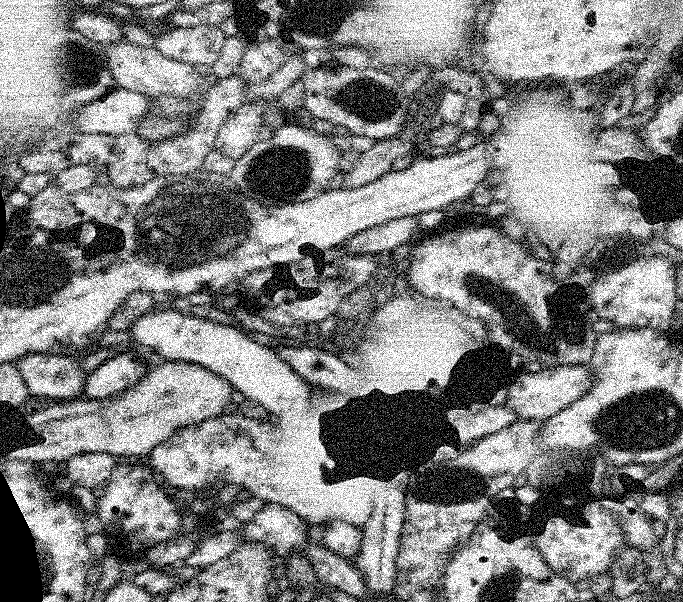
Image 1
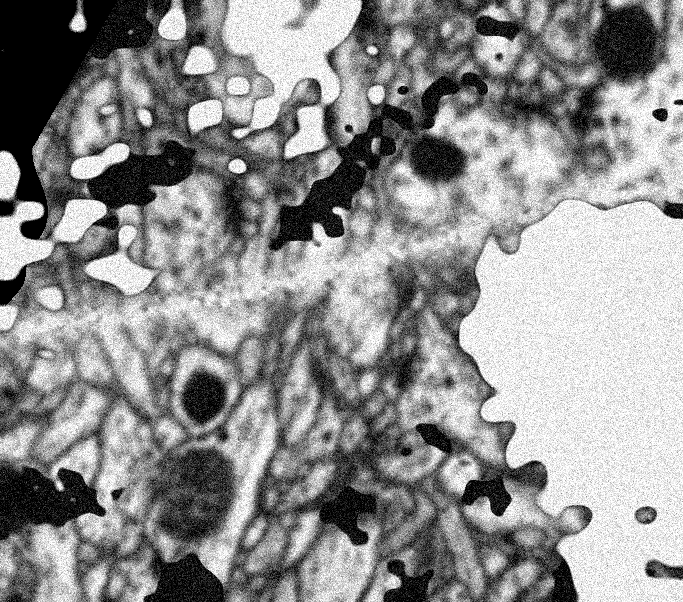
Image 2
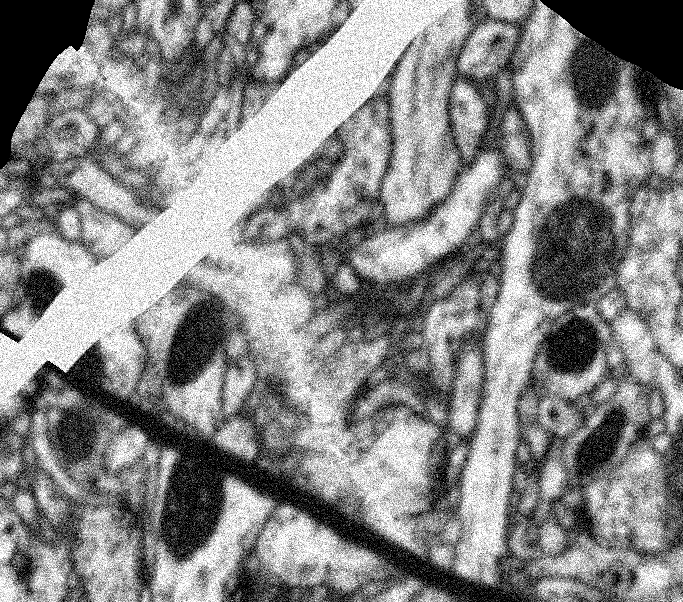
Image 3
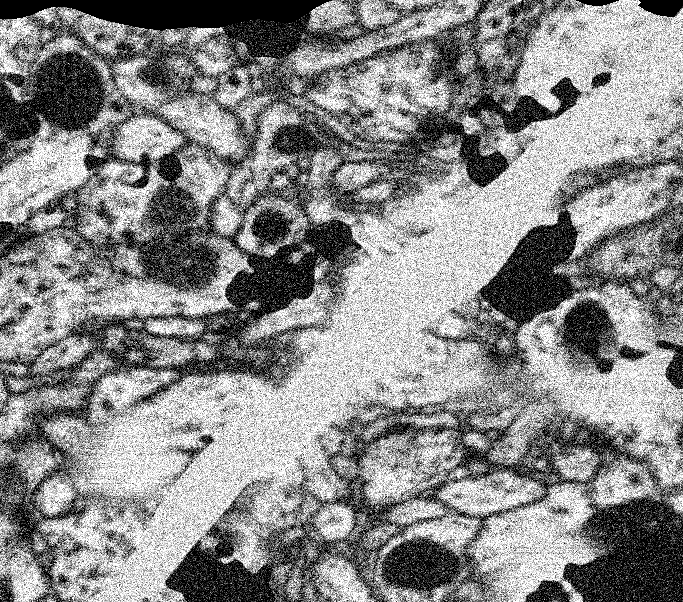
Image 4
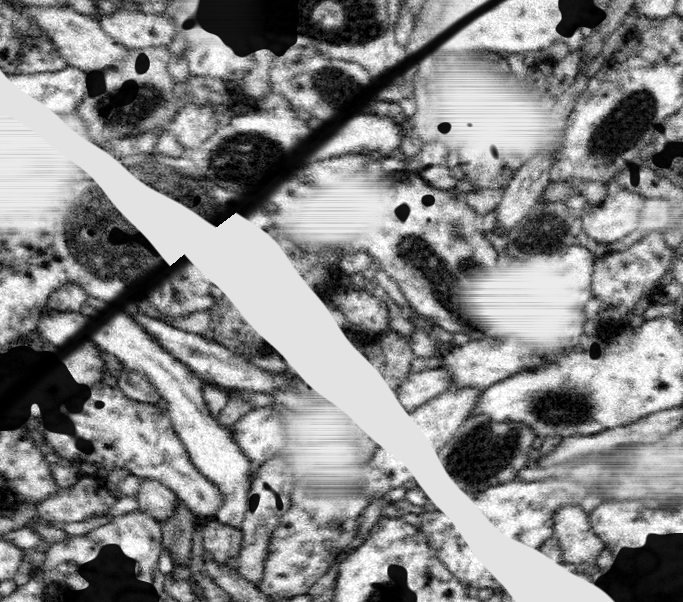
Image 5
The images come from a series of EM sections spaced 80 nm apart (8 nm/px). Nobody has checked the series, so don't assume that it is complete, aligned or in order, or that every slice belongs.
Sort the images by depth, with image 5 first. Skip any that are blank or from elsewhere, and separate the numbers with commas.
5, 1, 3, 2, 4

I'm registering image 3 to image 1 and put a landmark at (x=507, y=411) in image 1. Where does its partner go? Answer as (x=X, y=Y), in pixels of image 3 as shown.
(x=229, y=430)

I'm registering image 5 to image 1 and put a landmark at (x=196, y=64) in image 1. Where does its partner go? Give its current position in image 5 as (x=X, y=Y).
(x=154, y=48)

